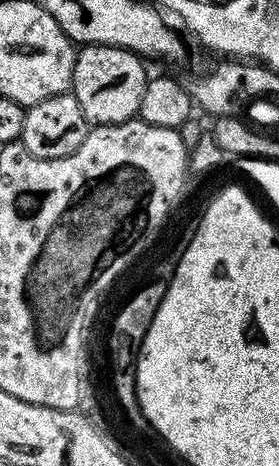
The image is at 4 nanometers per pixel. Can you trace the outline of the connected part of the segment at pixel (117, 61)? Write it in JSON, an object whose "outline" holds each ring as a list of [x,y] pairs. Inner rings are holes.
{"outline":[[[85,45],[76,54],[72,88],[70,92],[78,99],[78,107],[82,107],[82,115],[89,126],[117,125],[123,121],[133,120],[142,107],[142,91],[146,91],[146,83],[150,73],[144,70],[145,62],[129,49],[120,49],[117,45]]]}

